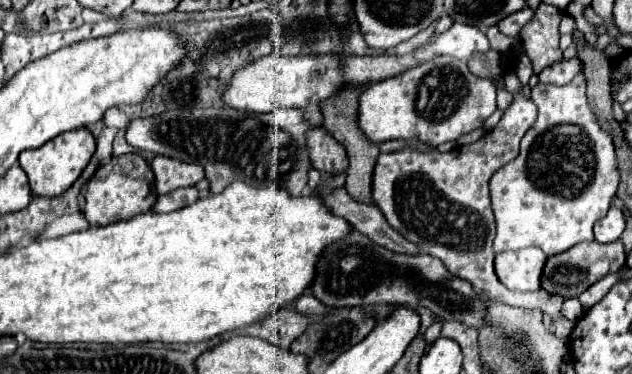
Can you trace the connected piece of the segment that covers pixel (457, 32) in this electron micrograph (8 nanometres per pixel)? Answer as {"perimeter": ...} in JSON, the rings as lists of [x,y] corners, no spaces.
{"perimeter":[[[453,24],[449,32],[435,34],[435,38],[425,46],[425,50],[415,52],[415,58],[417,62],[425,62],[433,54],[445,54],[459,60],[469,60],[471,56],[485,52],[489,52],[489,40],[483,30],[469,24]]]}

